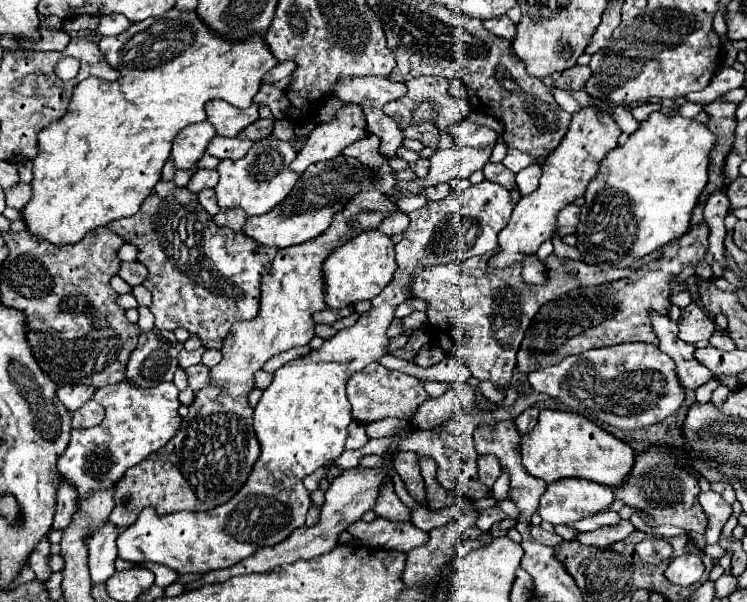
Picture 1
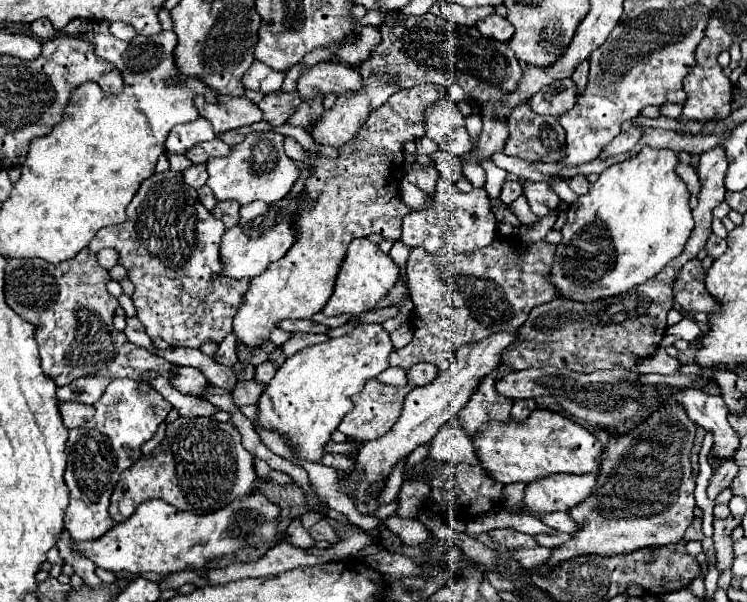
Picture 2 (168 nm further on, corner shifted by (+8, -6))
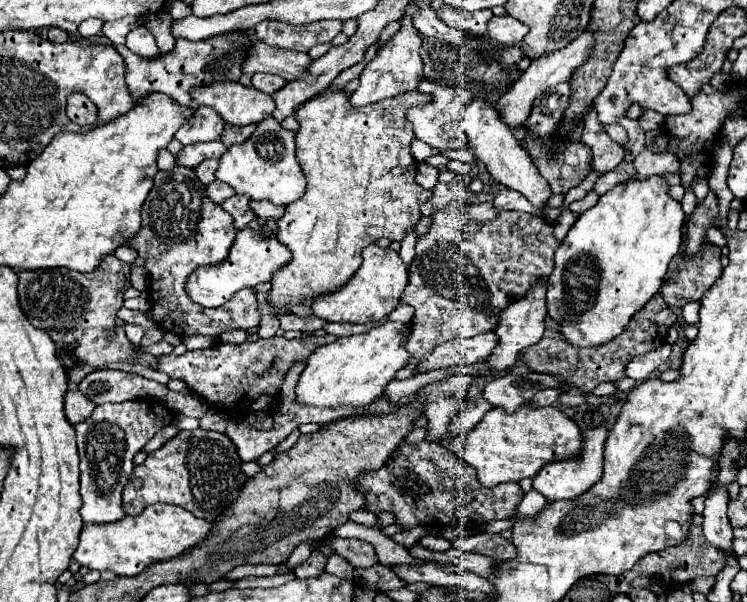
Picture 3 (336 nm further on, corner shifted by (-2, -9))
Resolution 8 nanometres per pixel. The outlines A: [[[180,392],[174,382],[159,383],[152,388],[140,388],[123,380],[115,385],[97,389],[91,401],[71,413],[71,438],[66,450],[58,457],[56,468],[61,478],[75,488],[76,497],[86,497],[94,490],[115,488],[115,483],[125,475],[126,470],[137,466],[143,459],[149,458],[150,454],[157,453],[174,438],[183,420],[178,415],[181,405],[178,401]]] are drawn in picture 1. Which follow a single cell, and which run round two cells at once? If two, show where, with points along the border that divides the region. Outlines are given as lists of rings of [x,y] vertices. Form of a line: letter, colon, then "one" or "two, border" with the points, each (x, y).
A: two, border (92, 400), (95, 400), (104, 409), (103, 419), (95, 426), (72, 428)

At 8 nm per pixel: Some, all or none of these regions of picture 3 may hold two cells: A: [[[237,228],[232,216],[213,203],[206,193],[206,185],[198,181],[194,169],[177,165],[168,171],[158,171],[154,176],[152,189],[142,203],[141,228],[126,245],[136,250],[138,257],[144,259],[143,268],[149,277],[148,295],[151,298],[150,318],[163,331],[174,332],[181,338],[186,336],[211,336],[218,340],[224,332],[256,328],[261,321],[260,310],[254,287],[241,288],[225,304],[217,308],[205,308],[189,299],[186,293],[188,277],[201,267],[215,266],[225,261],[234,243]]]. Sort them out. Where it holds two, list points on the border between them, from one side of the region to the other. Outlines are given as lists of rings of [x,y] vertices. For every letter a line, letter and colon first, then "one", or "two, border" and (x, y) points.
A: one

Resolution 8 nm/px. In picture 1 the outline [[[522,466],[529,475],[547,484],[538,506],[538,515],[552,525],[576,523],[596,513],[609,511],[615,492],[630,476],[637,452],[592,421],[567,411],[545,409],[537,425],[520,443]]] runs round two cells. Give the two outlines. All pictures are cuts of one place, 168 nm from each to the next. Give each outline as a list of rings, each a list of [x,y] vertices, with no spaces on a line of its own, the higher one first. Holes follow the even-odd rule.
[[[548,409],[541,411],[534,429],[522,435],[520,451],[527,474],[542,479],[546,484],[568,478],[587,479],[615,492],[630,476],[637,455],[628,442],[618,439],[586,417]]]
[[[560,479],[558,482],[547,484],[546,491],[540,497],[537,511],[543,521],[548,521],[552,525],[569,526],[585,517],[609,511],[613,501],[615,501],[615,491],[610,487],[590,482],[587,479]]]

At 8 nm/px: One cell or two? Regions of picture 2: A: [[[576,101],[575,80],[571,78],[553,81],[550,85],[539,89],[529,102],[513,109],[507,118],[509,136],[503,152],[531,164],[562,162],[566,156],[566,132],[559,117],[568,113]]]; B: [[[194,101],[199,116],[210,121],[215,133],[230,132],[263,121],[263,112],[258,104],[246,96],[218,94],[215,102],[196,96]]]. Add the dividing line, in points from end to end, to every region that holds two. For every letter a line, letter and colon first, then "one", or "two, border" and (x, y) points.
A: two, border (529, 102), (529, 106), (537, 114), (558, 118)
B: one

